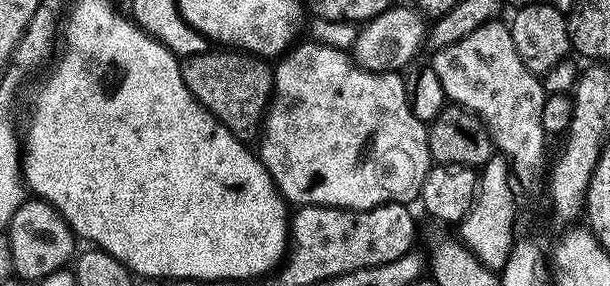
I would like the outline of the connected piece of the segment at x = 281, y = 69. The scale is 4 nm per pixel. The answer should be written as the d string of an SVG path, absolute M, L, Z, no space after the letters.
M298 42L276 60L273 67L273 93L263 120L263 130L259 135L259 158L267 173L273 178L281 198L289 205L310 207L346 207L348 211L366 211L384 203L412 204L420 196L421 186L431 166L429 158L429 132L426 124L415 117L409 108L409 98L405 92L405 81L400 74L391 71L365 71L358 67L346 52L328 47L322 43Z

